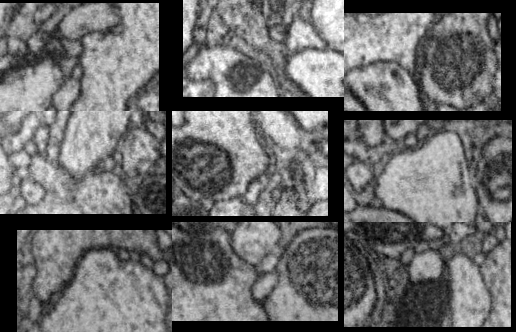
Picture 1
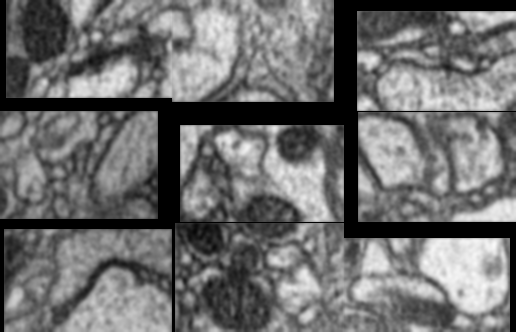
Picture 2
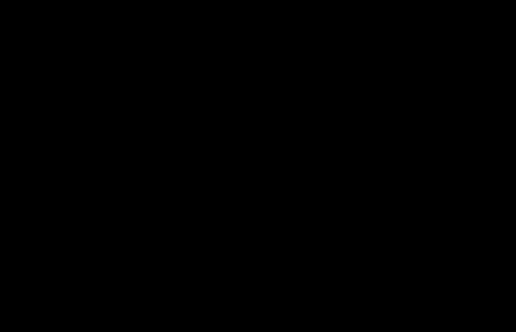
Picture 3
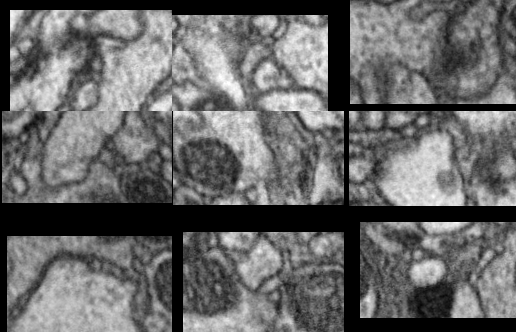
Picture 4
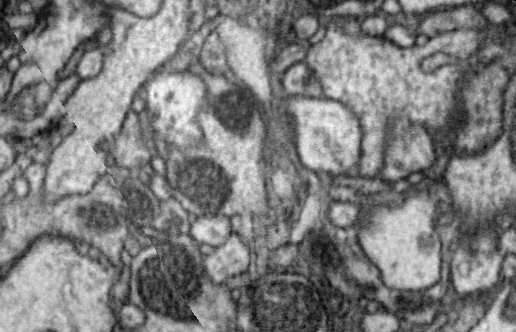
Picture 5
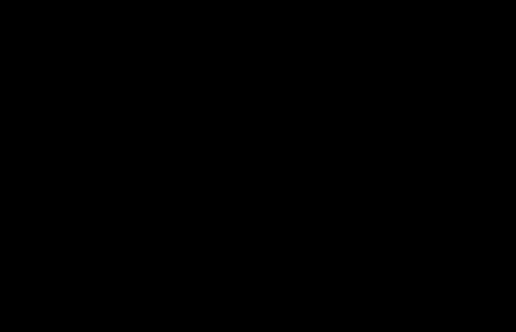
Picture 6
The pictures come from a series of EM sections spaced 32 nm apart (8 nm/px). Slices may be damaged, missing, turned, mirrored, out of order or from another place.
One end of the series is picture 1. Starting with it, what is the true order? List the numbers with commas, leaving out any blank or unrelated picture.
1, 2, 4, 5

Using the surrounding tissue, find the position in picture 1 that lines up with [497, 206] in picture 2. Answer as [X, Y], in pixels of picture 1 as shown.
[434, 146]

